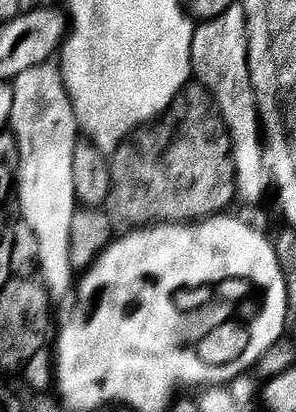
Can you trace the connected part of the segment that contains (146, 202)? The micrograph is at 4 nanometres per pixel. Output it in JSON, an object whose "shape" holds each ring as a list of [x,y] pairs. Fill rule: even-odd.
{"shape":[[[189,84],[180,93],[171,106],[165,109],[164,113],[155,120],[149,121],[147,126],[141,126],[135,134],[125,138],[121,146],[116,149],[116,153],[111,155],[110,167],[112,175],[111,197],[116,200],[116,206],[120,209],[120,214],[131,225],[136,228],[145,226],[162,226],[165,224],[191,224],[213,216],[220,216],[231,202],[237,201],[236,196],[236,165],[232,159],[232,140],[228,137],[228,127],[225,126],[223,118],[220,117],[219,110],[212,100],[212,95],[199,84]]]}

